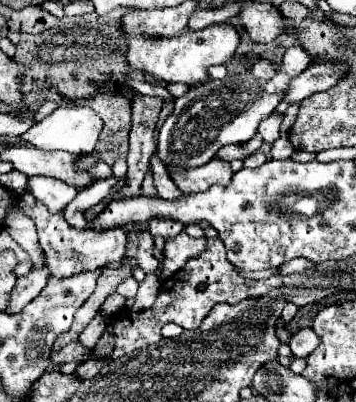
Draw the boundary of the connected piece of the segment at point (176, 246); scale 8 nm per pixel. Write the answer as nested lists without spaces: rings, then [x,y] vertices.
[[[182,231],[174,239],[166,241],[166,245],[164,245],[164,261],[162,261],[164,277],[174,275],[178,269],[182,269],[182,265],[186,265],[186,261],[190,257],[196,257],[198,253],[206,251],[206,245],[208,245],[206,237],[196,239],[196,237],[190,237],[186,231]]]

